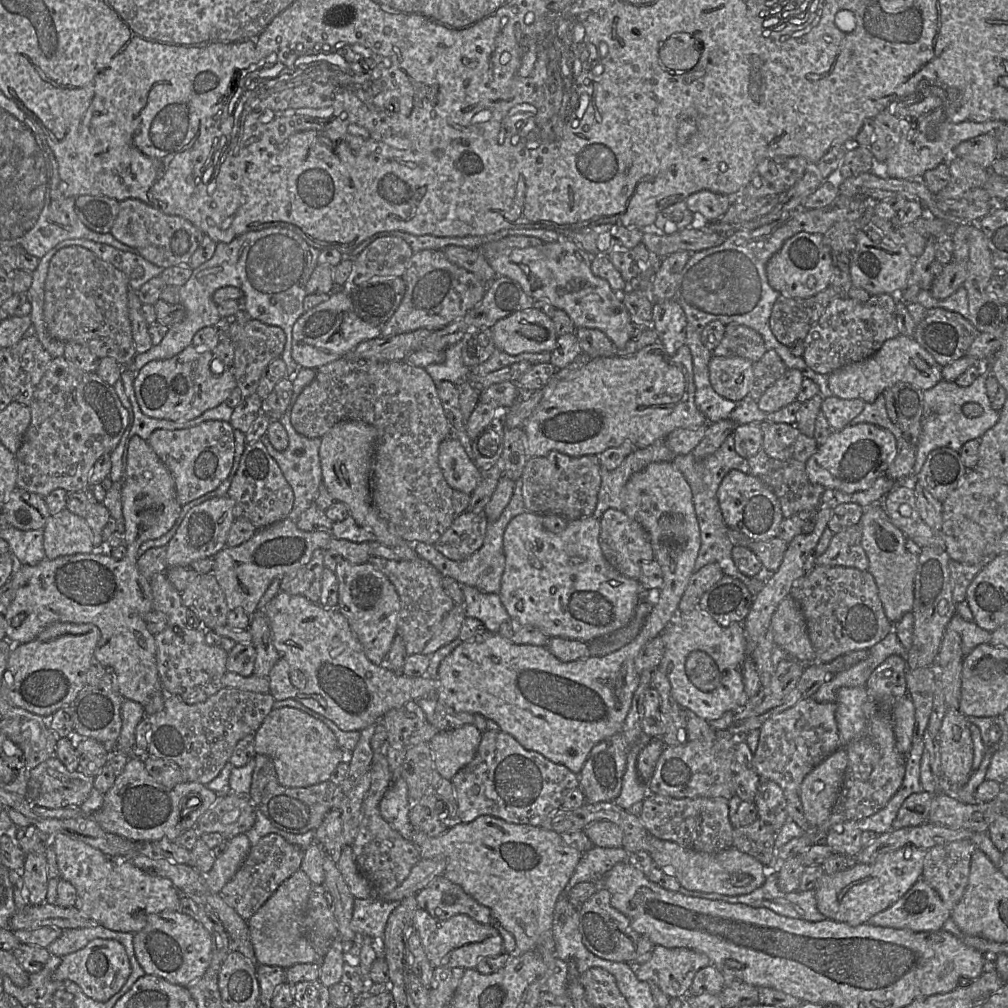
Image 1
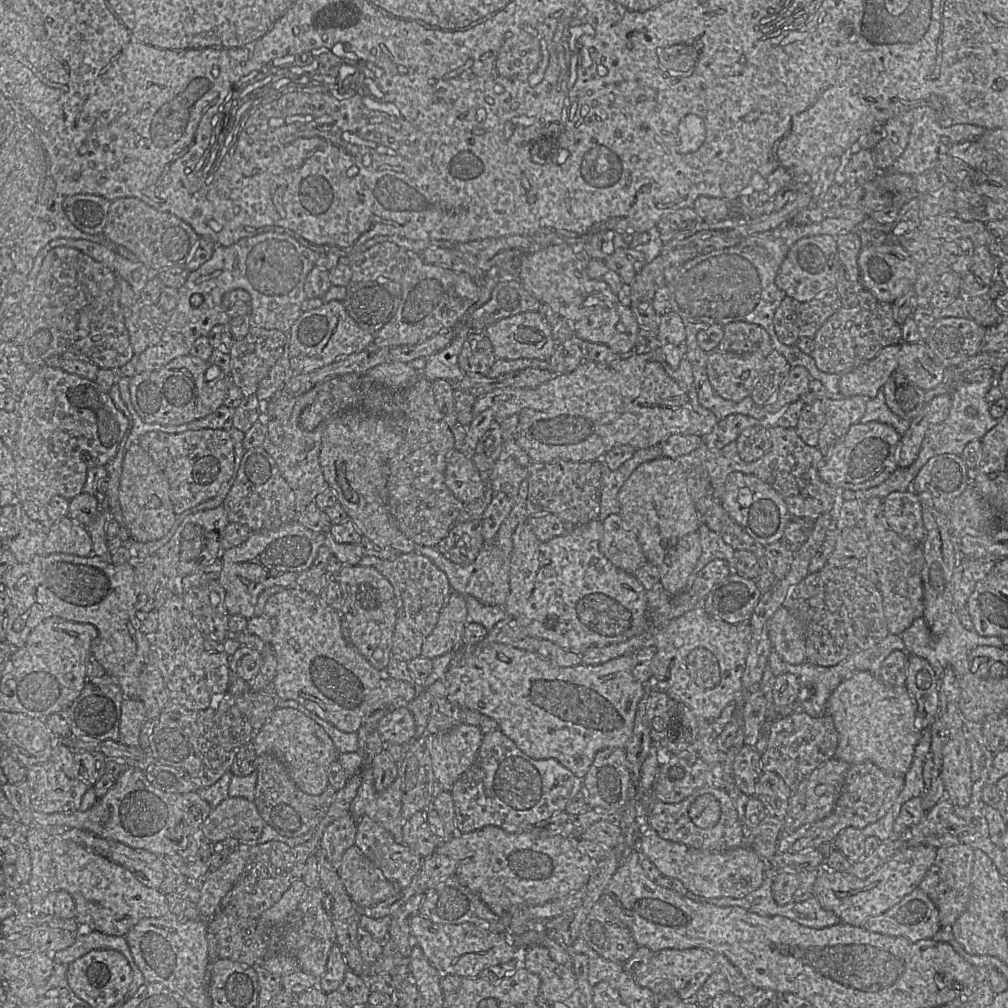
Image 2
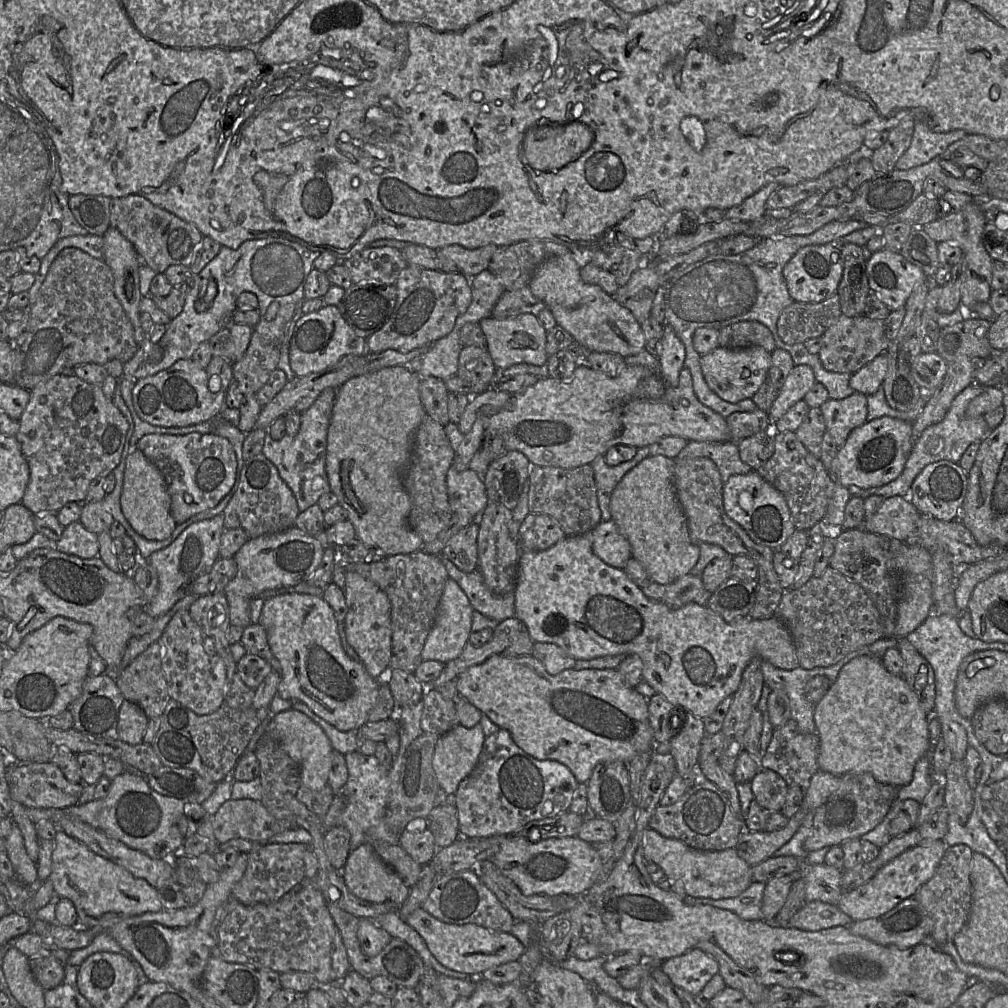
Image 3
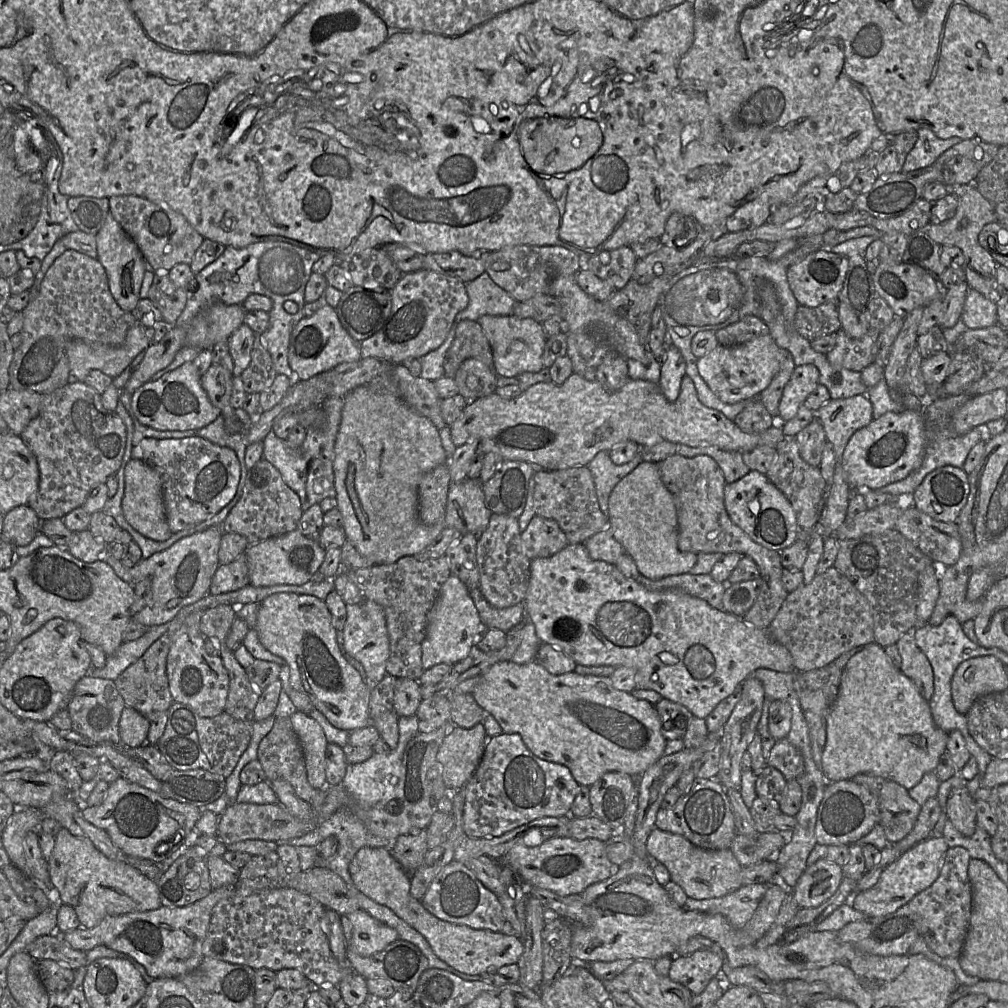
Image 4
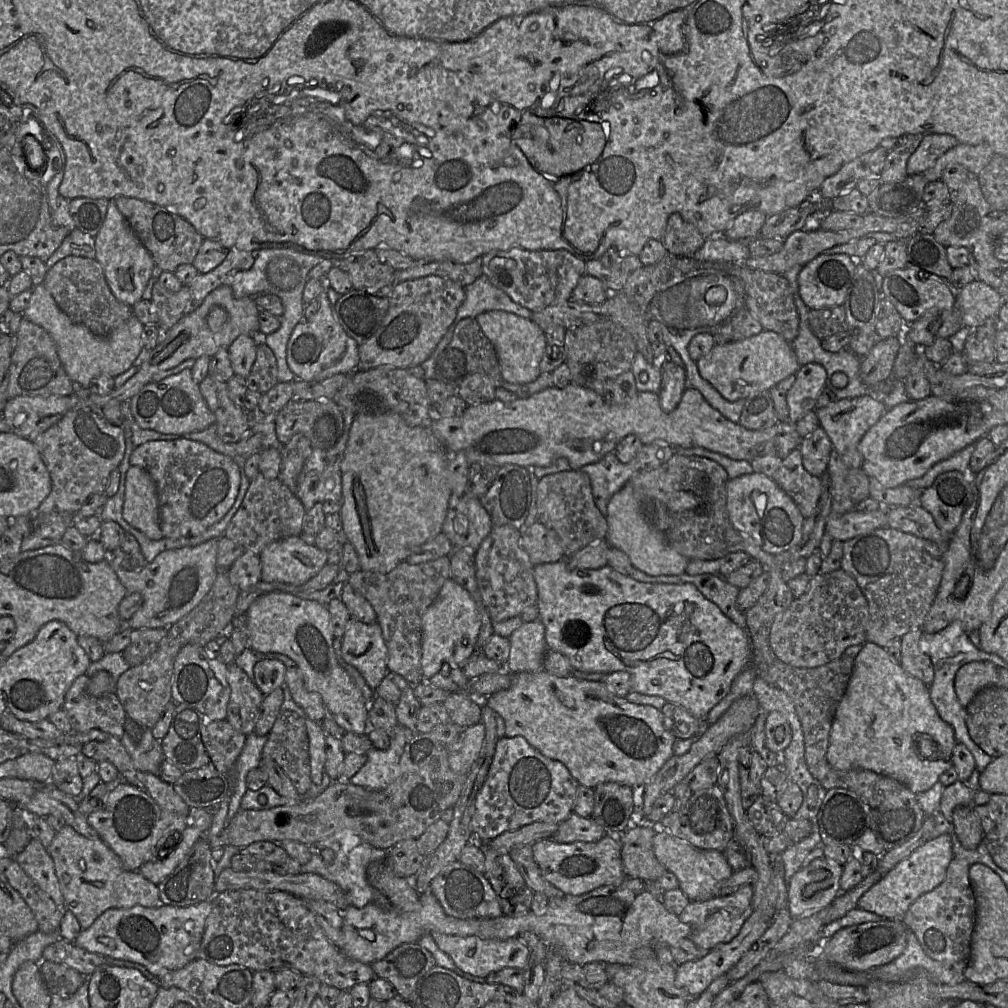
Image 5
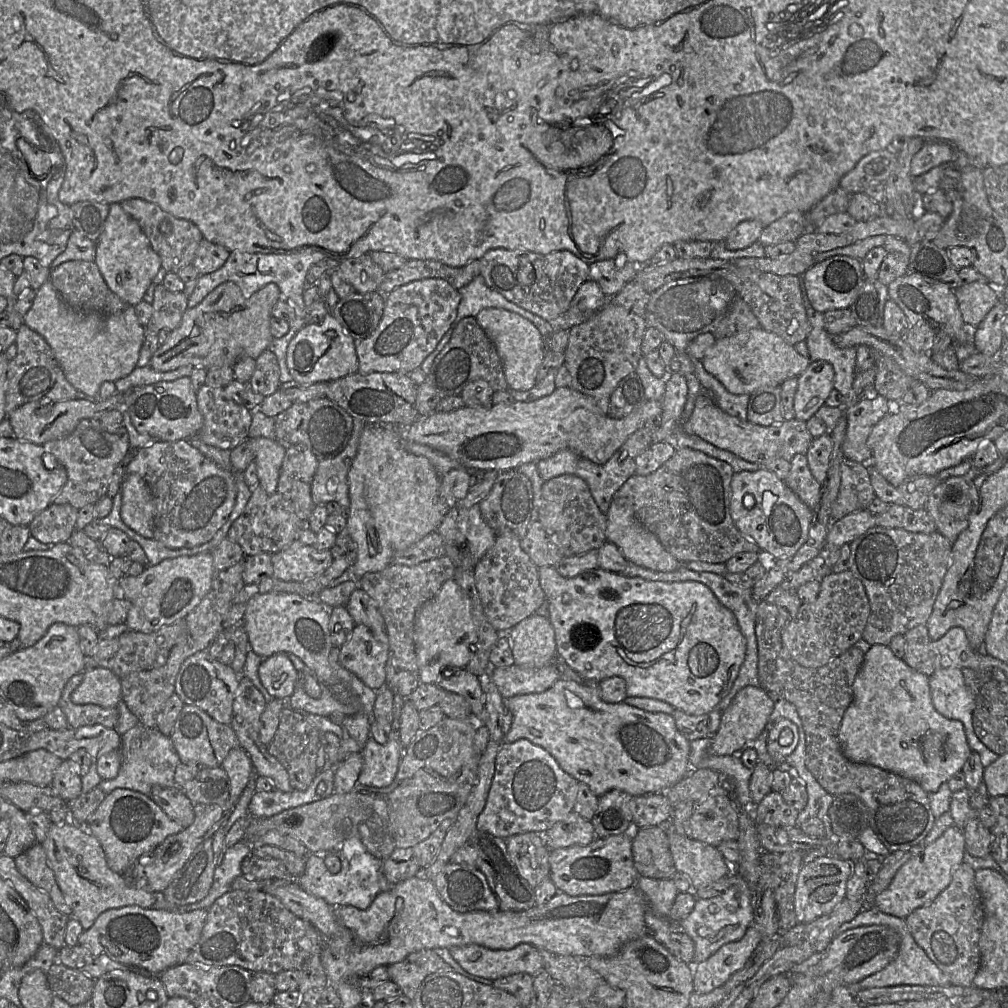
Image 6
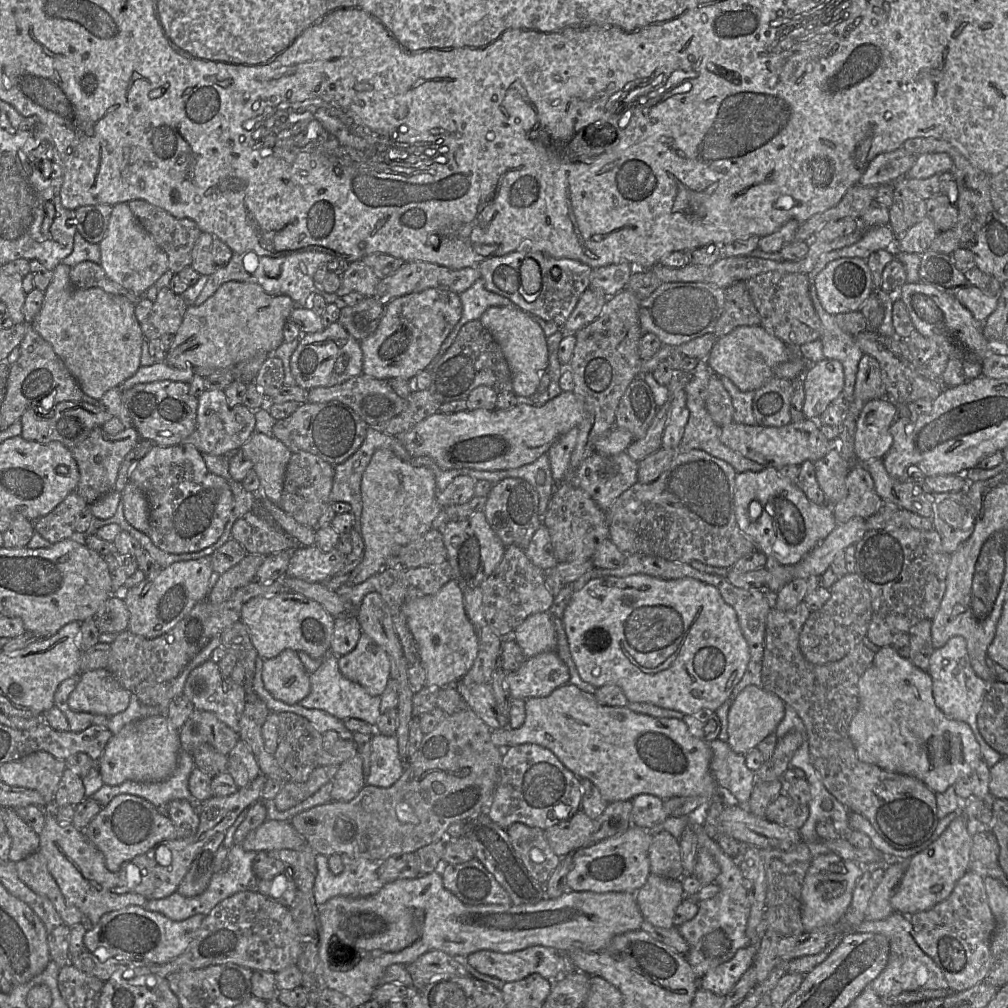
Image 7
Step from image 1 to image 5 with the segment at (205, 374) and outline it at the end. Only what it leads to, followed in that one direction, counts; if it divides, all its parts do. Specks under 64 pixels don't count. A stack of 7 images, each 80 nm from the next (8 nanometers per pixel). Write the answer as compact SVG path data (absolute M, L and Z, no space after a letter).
M184 369L158 382L146 384L129 401L138 425L162 434L185 434L201 431L216 421L215 415L208 408L200 392L199 384L193 380L191 369Z

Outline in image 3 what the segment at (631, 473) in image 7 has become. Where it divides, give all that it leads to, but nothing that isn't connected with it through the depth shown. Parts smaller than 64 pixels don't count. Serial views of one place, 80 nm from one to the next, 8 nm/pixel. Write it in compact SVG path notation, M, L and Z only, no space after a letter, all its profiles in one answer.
M648 447L638 448L635 456L616 466L609 466L604 455L598 455L590 464L594 471L597 498L601 510L601 520L612 519L610 511L611 495L624 475L649 456Z

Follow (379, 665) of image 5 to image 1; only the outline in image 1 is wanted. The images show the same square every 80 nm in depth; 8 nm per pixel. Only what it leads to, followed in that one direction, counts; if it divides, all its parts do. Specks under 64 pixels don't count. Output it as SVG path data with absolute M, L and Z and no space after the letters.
M342 559L335 569L338 580L337 610L347 619L363 646L367 658L376 665L385 665L392 642L397 635L400 600L390 580L372 564L351 564Z

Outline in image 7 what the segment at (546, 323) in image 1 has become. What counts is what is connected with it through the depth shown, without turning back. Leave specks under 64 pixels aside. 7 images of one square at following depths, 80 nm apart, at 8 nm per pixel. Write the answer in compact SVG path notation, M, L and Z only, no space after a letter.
M517 306L490 307L479 320L502 350L511 372L513 393L525 397L535 394L540 376L548 367L546 336L540 325Z

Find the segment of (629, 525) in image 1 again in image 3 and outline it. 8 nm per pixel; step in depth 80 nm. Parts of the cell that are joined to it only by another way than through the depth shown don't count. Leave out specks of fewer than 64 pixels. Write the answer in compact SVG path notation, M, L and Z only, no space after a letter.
M613 519L601 521L592 530L592 537L593 552L608 565L623 569L632 557L630 543L619 532Z

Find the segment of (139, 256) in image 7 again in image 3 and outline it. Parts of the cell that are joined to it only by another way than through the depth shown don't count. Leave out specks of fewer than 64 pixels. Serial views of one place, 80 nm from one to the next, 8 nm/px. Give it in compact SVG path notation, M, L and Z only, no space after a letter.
M109 227L103 238L103 260L109 266L114 277L114 293L122 305L128 319L132 323L134 330L134 339L138 344L144 343L146 335L140 323L140 310L139 305L141 301L141 294L139 290L139 267L143 263L139 258L133 245L117 230L116 228Z

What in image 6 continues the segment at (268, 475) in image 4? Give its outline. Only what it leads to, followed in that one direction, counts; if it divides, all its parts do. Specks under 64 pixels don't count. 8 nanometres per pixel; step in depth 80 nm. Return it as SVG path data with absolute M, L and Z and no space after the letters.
M260 485L251 488L251 497L241 515L231 525L227 537L238 543L246 556L261 553L276 553L294 540L300 531L308 527L308 520L300 518L293 503L280 493L268 494Z

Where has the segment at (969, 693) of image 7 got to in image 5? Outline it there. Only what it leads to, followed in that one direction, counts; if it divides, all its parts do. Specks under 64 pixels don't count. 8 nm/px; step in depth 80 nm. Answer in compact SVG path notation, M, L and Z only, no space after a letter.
M953 621L941 631L929 634L923 633L920 640L920 648L927 653L934 668L934 679L929 686L930 699L937 710L940 718L952 726L957 742L961 742L971 752L975 759L976 770L981 774L985 768L994 760L986 754L970 737L966 725L966 708L963 707L956 696L954 689L955 675L960 667L973 661L990 661L1004 668L1003 659L996 654L987 653L975 647L968 638L959 621Z

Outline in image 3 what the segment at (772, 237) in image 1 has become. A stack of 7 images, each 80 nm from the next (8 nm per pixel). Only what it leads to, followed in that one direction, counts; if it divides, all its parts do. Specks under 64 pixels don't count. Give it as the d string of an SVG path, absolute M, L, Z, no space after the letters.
M849 219L830 222L810 235L758 239L757 244L750 250L735 255L709 256L680 270L669 281L662 284L665 290L665 325L672 327L685 346L684 366L690 371L695 395L703 405L724 418L735 412L751 412L758 409L751 399L729 403L718 397L708 387L701 369L701 355L693 347L693 334L696 329L720 330L740 321L757 321L765 325L772 334L775 347L787 351L795 366L807 365L813 369L815 381L825 386L829 399L840 400L855 393L849 385L851 374L827 371L819 356L809 353L803 343L792 345L784 343L777 333L777 321L783 309L794 302L782 272L796 252L808 245L836 245L837 241L844 236L866 226L869 225Z

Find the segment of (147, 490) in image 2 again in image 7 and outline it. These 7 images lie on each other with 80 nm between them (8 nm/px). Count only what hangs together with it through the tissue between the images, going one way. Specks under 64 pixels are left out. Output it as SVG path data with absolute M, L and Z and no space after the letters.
M130 481L121 493L125 519L135 529L148 535L150 509L145 494Z

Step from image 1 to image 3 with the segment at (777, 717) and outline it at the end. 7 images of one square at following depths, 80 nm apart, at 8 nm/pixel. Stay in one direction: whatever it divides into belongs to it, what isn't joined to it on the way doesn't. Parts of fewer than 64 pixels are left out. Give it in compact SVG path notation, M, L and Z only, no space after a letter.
M790 719L784 726L773 730L771 742L764 755L759 759L759 765L762 769L777 773L789 787L800 786L804 795L812 776L820 770L818 765L819 747L820 741L817 733L801 733L796 722Z

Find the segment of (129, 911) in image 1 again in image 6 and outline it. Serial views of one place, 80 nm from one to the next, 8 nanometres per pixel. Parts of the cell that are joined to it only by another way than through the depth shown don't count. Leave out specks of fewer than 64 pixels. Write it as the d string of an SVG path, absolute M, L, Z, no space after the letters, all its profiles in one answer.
M68 822L64 825L55 825L52 823L42 846L64 899L72 909L72 916L81 923L84 930L89 929L97 917L106 910L131 905L151 908L157 900L158 894L130 885L130 883L126 882L123 875L113 872L108 867L100 842L84 826L74 822Z

